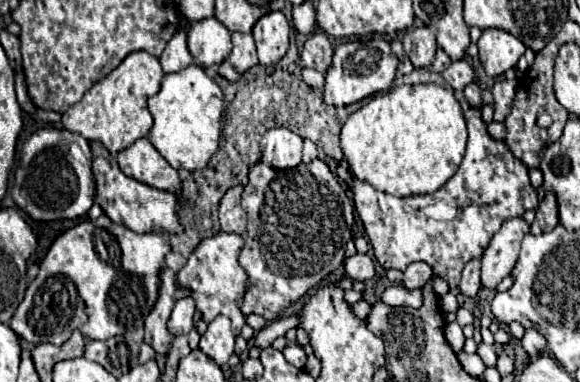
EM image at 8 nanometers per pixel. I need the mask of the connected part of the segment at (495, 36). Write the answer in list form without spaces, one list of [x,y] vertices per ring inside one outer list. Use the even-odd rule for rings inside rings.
[[[498,28],[484,30],[478,40],[478,48],[480,62],[488,76],[502,76],[506,70],[514,68],[526,50],[516,36]]]

